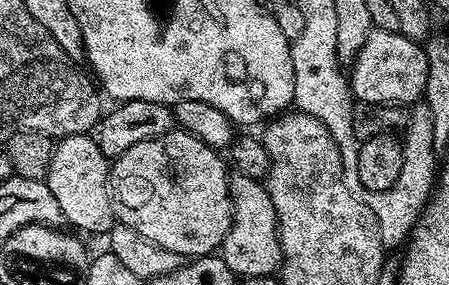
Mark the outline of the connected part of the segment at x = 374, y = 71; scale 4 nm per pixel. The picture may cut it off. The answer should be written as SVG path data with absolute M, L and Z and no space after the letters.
M373 30L366 37L366 45L350 64L352 94L361 103L394 103L408 105L423 96L428 76L428 62L423 46L408 39L399 31Z

